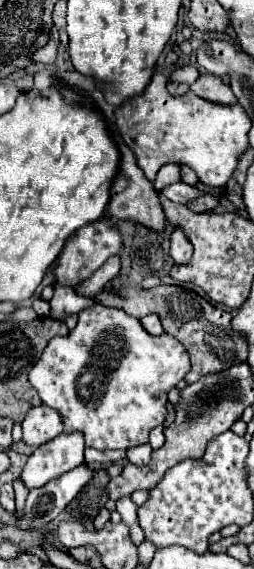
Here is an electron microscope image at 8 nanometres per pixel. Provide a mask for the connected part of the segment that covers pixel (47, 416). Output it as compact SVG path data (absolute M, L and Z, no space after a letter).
M46 404L34 406L28 410L22 422L22 432L26 444L40 446L62 432L62 418L58 412L54 412L54 408L46 408Z

